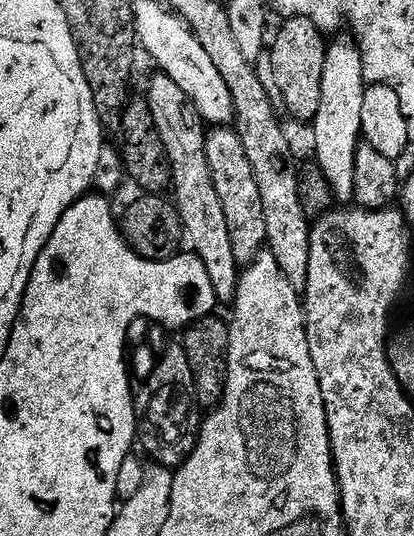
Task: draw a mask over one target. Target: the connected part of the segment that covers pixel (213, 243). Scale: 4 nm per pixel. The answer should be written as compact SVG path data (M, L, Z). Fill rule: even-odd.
M157 75L157 78L149 85L147 98L150 103L151 113L154 115L155 125L158 133L163 139L163 147L169 156L169 165L173 169L171 182L172 192L177 192L175 204L183 214L183 225L187 230L187 245L194 249L196 260L205 264L207 275L211 279L211 287L215 287L215 295L218 302L229 303L236 298L237 283L239 280L239 268L237 261L233 258L234 240L228 229L227 219L224 215L224 207L221 206L219 195L216 193L213 182L211 165L208 162L207 151L207 125L196 111L196 107L189 101L187 95L179 89L178 84L173 83L171 78L164 75Z

